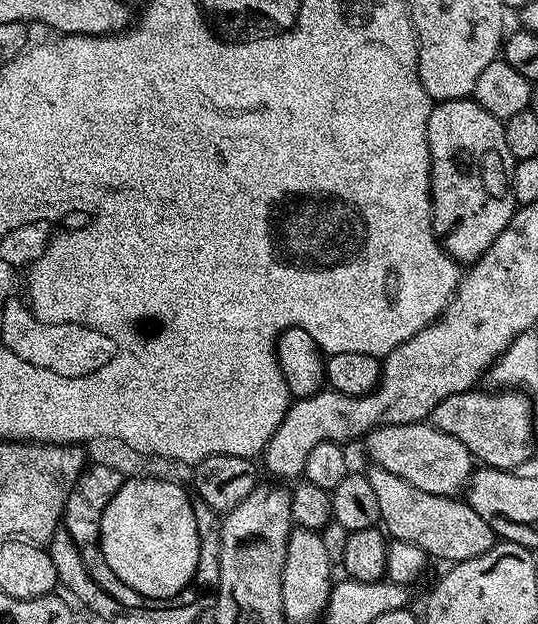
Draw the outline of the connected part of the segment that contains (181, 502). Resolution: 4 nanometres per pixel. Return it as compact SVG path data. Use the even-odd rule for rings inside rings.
M132 477L124 480L120 490L117 491L117 495L114 495L109 505L105 507L105 513L101 517L98 532L98 549L103 553L106 563L109 563L109 566L112 567L116 578L121 583L127 585L132 594L138 595L140 593L143 597L152 597L150 600L155 603L167 603L178 596L183 589L192 584L198 567L199 543L192 498L190 496L187 497L187 492L188 490L184 486L178 485L177 483L169 483L168 481L158 481L155 477Z

